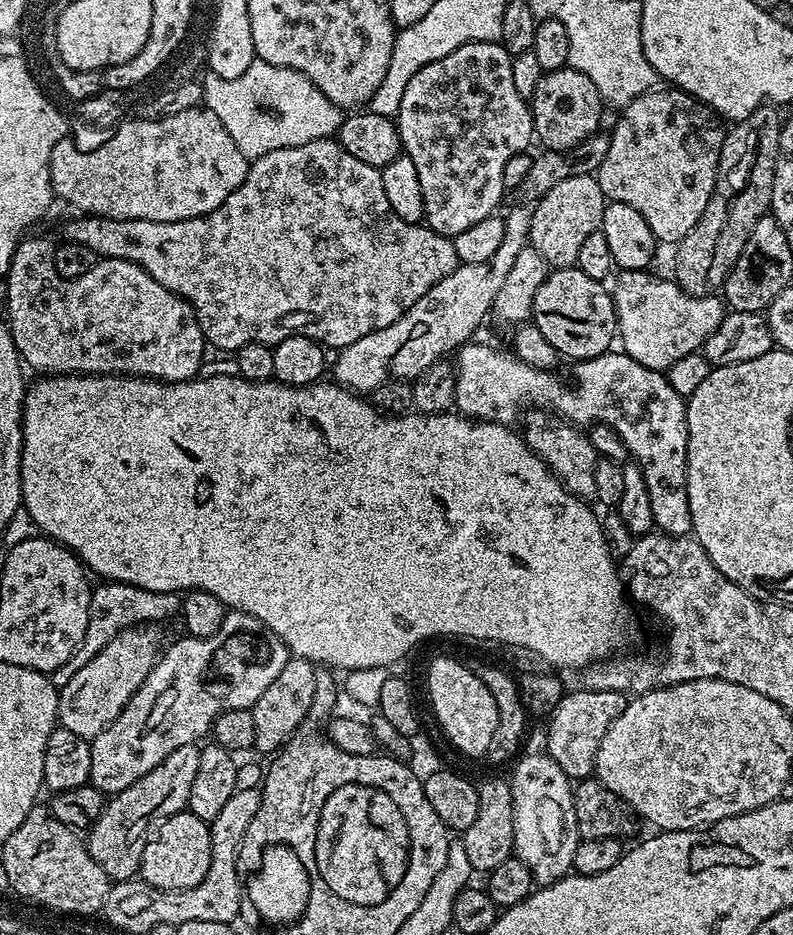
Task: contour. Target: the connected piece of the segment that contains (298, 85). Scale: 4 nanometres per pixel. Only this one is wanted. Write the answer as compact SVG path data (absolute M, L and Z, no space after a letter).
M257 59L238 78L205 75L203 107L209 108L234 138L234 146L251 161L270 150L306 146L306 142L335 137L345 113L298 70L274 66Z

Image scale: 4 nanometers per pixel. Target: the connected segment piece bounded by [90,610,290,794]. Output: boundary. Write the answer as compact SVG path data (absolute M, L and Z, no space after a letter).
M225 611L222 626L218 626L218 630L214 630L214 634L210 634L206 638L198 638L197 636L187 634L181 635L181 637L181 640L174 641L169 648L167 645L161 651L156 665L150 670L150 674L146 674L146 682L142 682L142 686L138 686L138 690L130 698L130 702L126 702L122 714L118 714L118 718L114 718L114 722L110 722L110 726L106 726L106 730L102 730L99 734L92 737L90 741L92 746L90 750L90 783L99 792L115 794L126 790L126 786L138 782L138 778L142 778L142 774L150 774L150 770L154 770L154 766L158 766L162 762L162 758L174 754L174 750L178 750L178 746L186 746L187 744L203 741L211 733L212 724L222 714L226 714L230 710L252 709L258 702L258 698L262 698L262 693L269 688L270 682L274 682L274 678L278 678L278 674L282 674L282 666L286 666L286 662L290 659L288 647L281 642L278 634L274 634L261 620L245 612Z

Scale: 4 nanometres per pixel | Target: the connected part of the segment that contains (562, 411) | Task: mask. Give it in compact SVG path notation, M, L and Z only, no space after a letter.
M469 342L455 353L456 406L462 416L478 420L489 420L495 424L515 425L525 410L548 410L564 417L570 424L591 426L609 424L622 438L629 457L642 470L646 478L646 490L650 490L650 510L654 510L653 525L667 536L687 536L692 530L690 498L688 497L688 406L685 397L670 386L664 372L634 362L622 350L609 350L575 365L572 385L563 384L546 368L535 368L522 362L511 351L491 348L488 344Z

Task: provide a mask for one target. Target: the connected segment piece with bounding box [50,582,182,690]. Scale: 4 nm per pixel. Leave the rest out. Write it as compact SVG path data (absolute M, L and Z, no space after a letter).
M100 582L100 585L97 583L90 598L86 634L70 659L50 674L53 686L58 690L64 688L66 682L70 682L70 678L74 678L74 674L78 674L78 670L82 670L82 666L86 666L86 662L90 662L90 658L94 658L94 654L98 654L102 646L106 646L106 642L110 642L122 630L133 626L148 626L156 622L152 620L172 620L175 616L177 619L181 612L182 596L179 592L142 590L142 586L115 582Z

